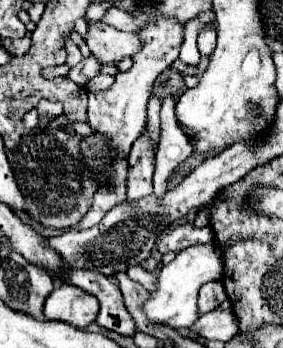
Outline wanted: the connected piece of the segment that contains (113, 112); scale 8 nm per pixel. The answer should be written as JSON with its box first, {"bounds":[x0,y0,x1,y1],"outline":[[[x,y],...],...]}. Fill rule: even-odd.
{"bounds":[89,18,183,154],"outline":[[[159,18],[149,22],[139,34],[141,38],[145,38],[145,46],[133,56],[133,66],[123,74],[119,72],[115,84],[109,90],[89,92],[89,126],[97,132],[109,134],[109,138],[113,138],[113,148],[121,154],[127,154],[131,150],[131,142],[137,140],[137,134],[141,134],[141,130],[145,128],[147,100],[157,76],[179,58],[179,48],[183,42],[183,24],[173,18]]]}

